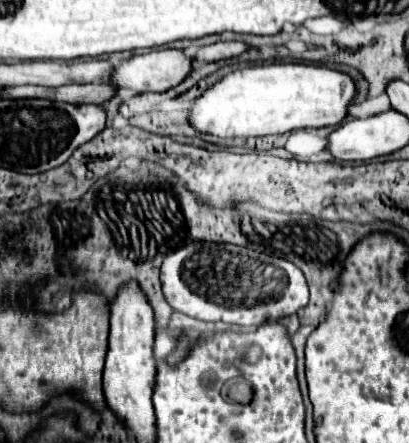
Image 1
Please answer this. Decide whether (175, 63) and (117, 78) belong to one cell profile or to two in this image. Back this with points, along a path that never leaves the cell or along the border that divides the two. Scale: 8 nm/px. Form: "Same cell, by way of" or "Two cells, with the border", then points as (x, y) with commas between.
Same cell, by way of (147, 74)

